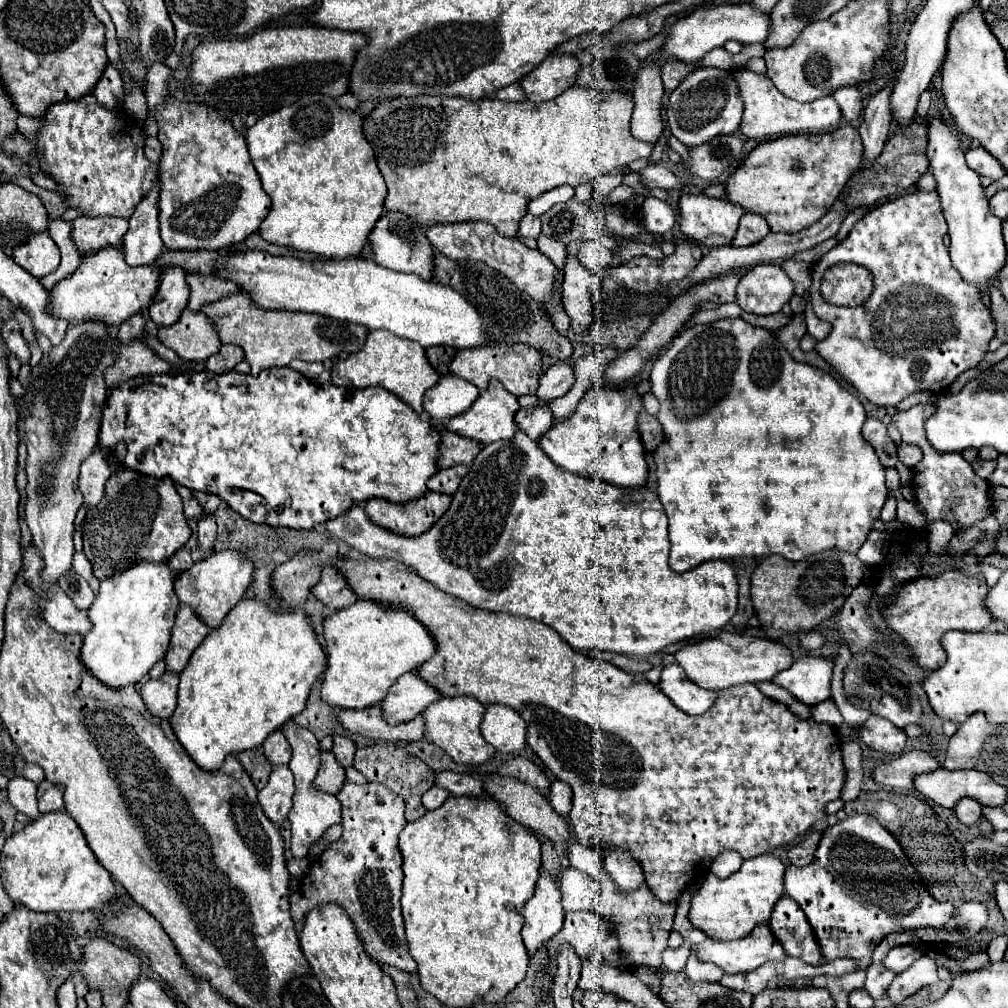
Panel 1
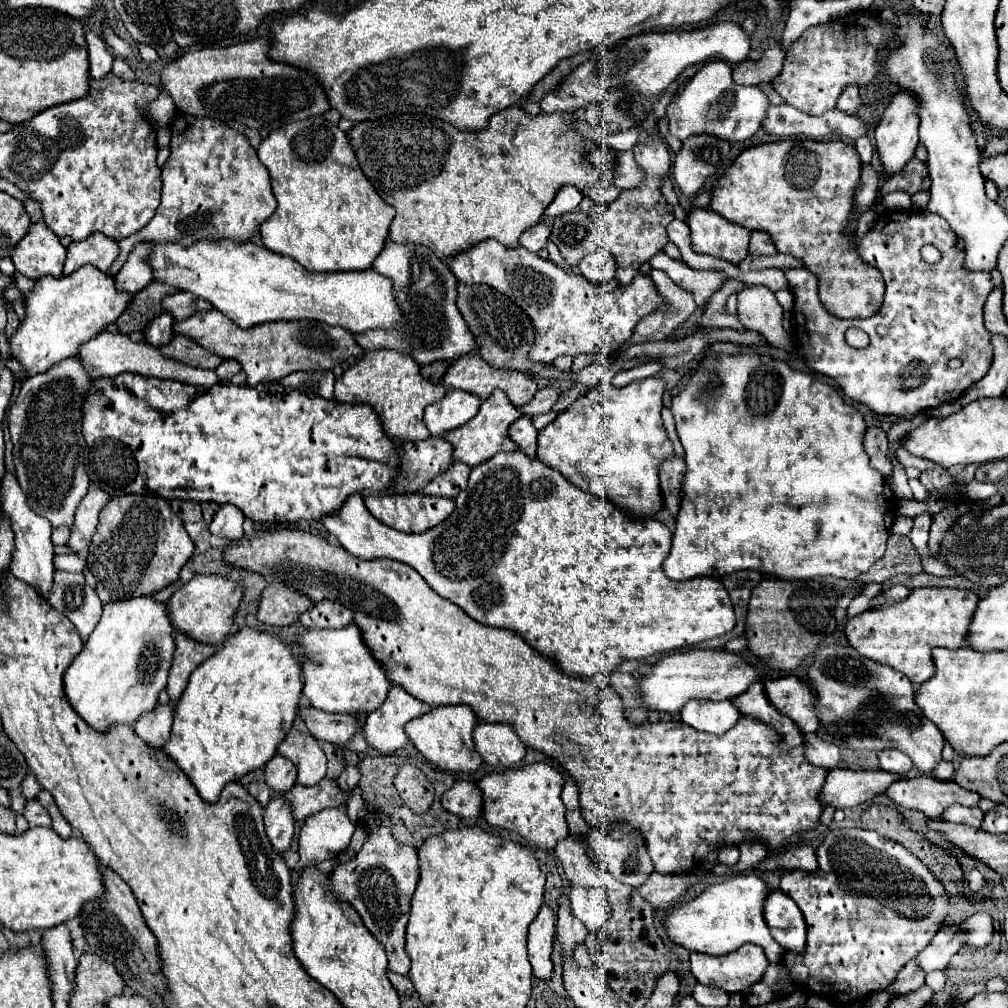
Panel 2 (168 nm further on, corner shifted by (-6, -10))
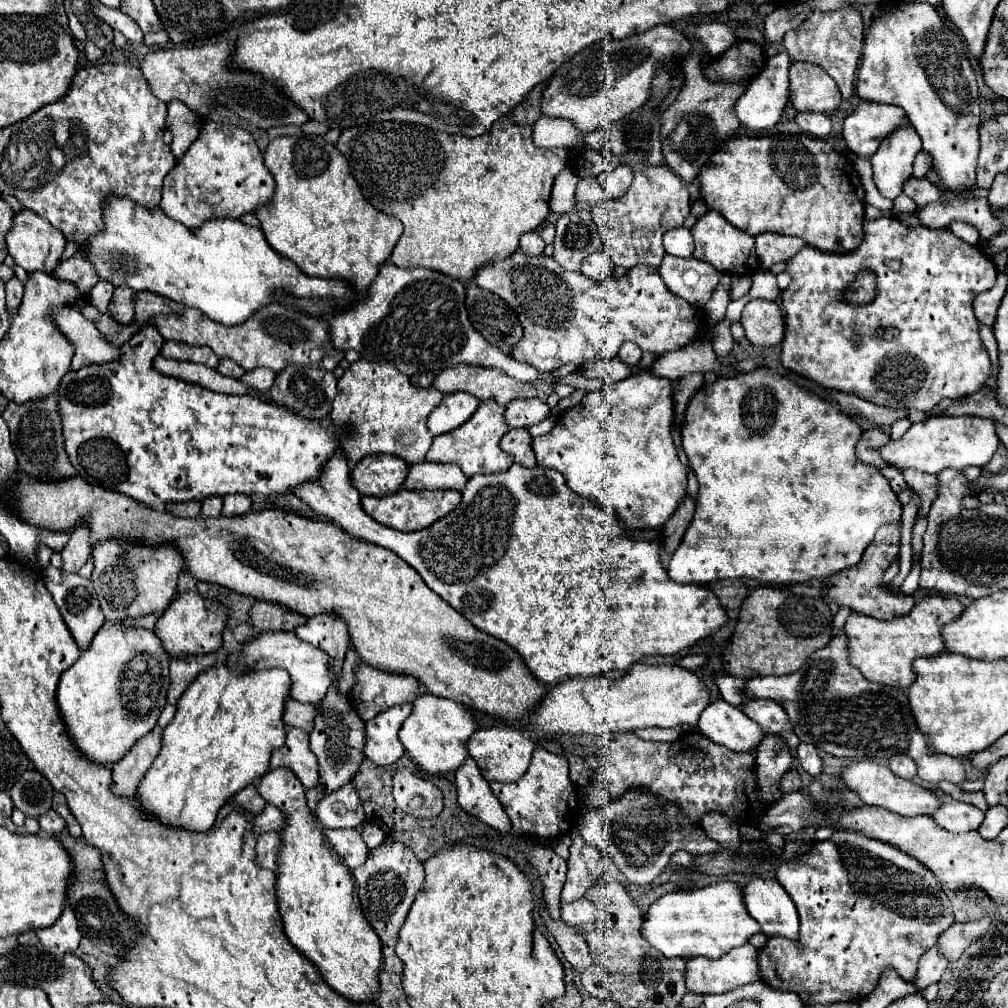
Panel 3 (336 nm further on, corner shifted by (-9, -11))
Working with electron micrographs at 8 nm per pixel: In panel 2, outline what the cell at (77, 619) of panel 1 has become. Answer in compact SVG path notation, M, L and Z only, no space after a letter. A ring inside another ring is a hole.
M5 472L3 482L1 482L1 510L11 518L11 528L15 532L15 552L13 552L13 562L11 562L11 572L15 578L27 582L33 586L43 598L49 598L51 586L53 586L53 544L51 544L51 522L47 522L43 516L37 516L29 504L27 498L17 482L17 478L9 472Z

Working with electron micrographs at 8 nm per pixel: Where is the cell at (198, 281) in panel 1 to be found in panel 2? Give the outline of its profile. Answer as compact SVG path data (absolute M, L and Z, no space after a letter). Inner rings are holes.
M175 292L163 300L163 310L171 312L173 318L179 322L179 320L185 320L197 312L211 310L211 302L199 300L191 292Z

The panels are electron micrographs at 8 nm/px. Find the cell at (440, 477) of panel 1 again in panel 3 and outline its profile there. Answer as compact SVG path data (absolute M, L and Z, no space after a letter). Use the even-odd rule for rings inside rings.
M416 463L404 479L404 489L456 489L462 491L468 477L456 465L444 463Z

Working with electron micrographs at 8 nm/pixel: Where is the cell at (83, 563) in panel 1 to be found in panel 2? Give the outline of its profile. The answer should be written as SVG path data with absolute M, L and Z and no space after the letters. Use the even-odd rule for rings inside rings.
M63 554L63 556L55 556L55 568L57 570L65 570L65 572L77 572L77 574L81 574L85 570L85 562L83 562L81 556Z

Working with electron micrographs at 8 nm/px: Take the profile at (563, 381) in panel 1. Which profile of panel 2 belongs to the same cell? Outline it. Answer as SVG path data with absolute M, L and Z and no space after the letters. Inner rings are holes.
M545 386L545 388L541 388L541 390L535 394L535 398L533 398L529 404L521 406L519 412L525 414L525 416L545 414L545 412L549 412L549 410L553 408L553 404L555 404L557 400L559 400L559 390L557 390L555 386Z

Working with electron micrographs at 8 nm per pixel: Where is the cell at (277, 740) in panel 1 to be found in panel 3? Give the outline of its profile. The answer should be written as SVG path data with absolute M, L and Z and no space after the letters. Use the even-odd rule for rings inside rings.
M274 769L268 771L258 785L258 793L262 799L274 807L278 807L286 815L286 827L282 827L280 849L278 849L278 869L276 869L276 899L282 917L282 925L290 943L304 953L326 979L326 983L344 995L346 999L356 1001L374 1001L378 993L378 973L382 969L382 947L380 939L366 921L360 903L356 901L356 885L350 869L338 861L336 851L326 843L324 829L320 829L316 817L310 813L306 803L304 785L290 769Z

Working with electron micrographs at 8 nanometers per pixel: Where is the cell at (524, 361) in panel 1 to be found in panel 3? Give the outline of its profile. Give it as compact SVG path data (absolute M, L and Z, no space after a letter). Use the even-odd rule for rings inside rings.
M456 365L444 369L434 379L432 387L442 391L444 395L466 391L470 395L476 395L480 401L494 399L498 405L506 405L512 399L536 397L536 387L532 383L522 383L508 377L504 371L476 365Z

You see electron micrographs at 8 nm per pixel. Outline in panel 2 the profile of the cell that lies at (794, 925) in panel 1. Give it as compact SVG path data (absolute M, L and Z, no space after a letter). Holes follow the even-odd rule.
M773 890L765 902L765 920L773 934L785 950L800 953L806 945L806 923L795 902L781 890Z

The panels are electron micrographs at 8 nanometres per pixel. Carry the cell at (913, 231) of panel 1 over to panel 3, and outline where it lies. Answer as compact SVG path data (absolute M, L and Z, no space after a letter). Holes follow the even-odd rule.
M880 217L880 219L864 223L864 239L862 239L860 247L854 249L852 253L826 253L826 251L806 245L800 253L796 253L786 263L788 263L788 273L792 275L790 287L786 291L782 291L782 307L786 311L786 341L782 343L780 361L786 369L790 369L810 381L816 381L826 389L854 393L856 397L866 399L874 405L892 407L892 409L918 409L924 413L928 413L942 399L960 399L960 397L972 395L984 387L984 383L990 375L990 359L988 359L988 351L982 345L980 335L978 335L978 319L974 315L972 301L976 295L984 293L986 289L990 289L996 283L996 267L994 267L992 259L982 253L980 247L964 243L950 229L928 229L922 225L910 229L904 223L900 223L896 217ZM892 259L902 263L902 267L898 271L888 269L888 261L892 261ZM862 271L870 271L876 275L876 297L874 297L874 301L870 301L866 305L854 307L844 299L844 293L846 293L846 289L852 287L854 277Z

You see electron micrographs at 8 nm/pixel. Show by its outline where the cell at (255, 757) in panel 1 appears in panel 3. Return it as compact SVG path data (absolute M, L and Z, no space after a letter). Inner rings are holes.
M248 785L248 787L244 787L242 791L238 791L238 793L234 795L234 803L236 803L238 807L246 809L246 811L252 813L252 815L258 815L258 811L262 811L264 805L266 805L266 801L264 801L264 799L260 797L260 793L256 791L256 785Z

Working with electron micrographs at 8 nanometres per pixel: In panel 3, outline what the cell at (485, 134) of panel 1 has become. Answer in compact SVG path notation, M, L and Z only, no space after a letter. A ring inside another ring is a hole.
M502 117L498 123L494 123L490 135L480 135L480 137L474 137L474 139L468 139L468 137L462 137L462 135L448 135L448 133L440 133L440 131L432 131L430 127L424 127L424 125L414 125L414 123L394 123L394 121L386 121L386 123L370 123L370 125L362 125L362 127L350 127L350 129L344 129L340 139L336 141L336 147L342 155L346 155L348 163L350 163L350 171L358 183L358 187L362 189L364 197L382 213L386 215L392 215L392 217L398 217L404 225L404 233L398 241L398 245L394 247L392 251L392 257L390 261L400 267L400 269L414 269L414 267L426 267L426 269L434 269L438 273L444 273L444 275L450 275L462 283L470 281L478 269L486 267L486 265L492 265L494 261L502 261L506 257L510 257L516 249L518 249L518 237L522 233L528 233L528 231L534 231L538 229L546 215L548 215L548 201L550 201L550 193L552 193L552 183L554 183L554 177L574 159L574 151L570 149L538 149L534 143L532 143L532 127L528 125L516 125L512 123L510 117Z

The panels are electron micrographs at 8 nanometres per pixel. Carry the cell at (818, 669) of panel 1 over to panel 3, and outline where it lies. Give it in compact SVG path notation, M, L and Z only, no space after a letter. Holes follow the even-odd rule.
M756 699L756 701L746 701L740 705L742 713L754 719L766 735L776 735L780 737L790 749L798 747L798 737L794 735L794 729L782 711L782 707L776 701L770 699Z

